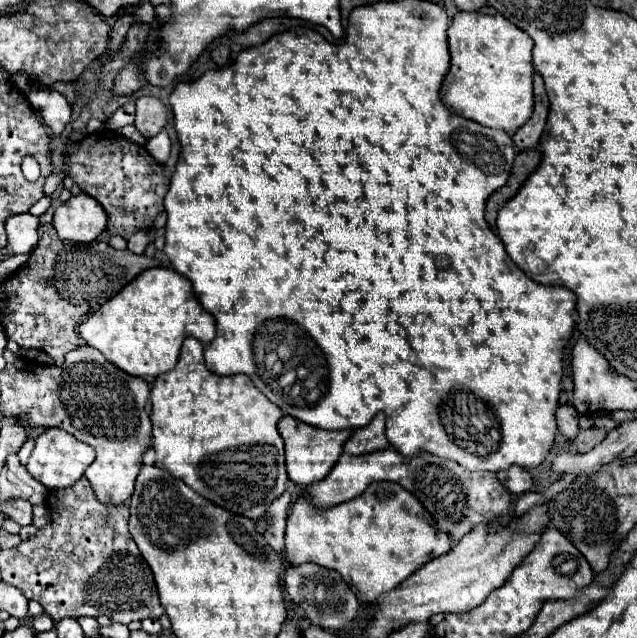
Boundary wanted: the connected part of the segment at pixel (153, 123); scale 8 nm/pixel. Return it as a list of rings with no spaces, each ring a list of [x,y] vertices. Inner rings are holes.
[[[143,96],[137,100],[137,114],[135,114],[135,128],[145,136],[155,136],[167,122],[167,108],[161,100]]]

